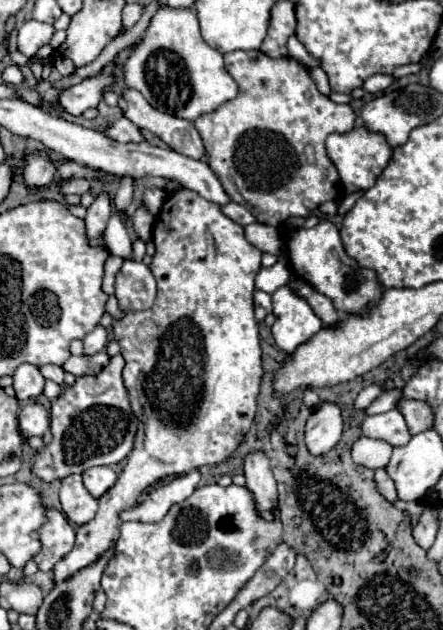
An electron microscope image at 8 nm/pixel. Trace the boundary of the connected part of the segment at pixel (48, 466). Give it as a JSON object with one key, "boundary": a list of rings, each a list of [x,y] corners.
{"boundary":[[[115,355],[109,365],[95,377],[77,377],[75,385],[65,389],[51,407],[51,433],[53,441],[43,445],[33,459],[33,475],[45,483],[65,479],[73,473],[83,473],[95,465],[115,465],[125,459],[135,441],[139,421],[131,411],[127,387],[123,385],[121,371],[125,359]]]}

